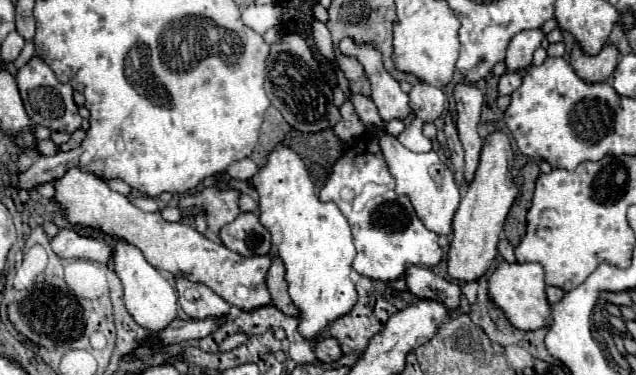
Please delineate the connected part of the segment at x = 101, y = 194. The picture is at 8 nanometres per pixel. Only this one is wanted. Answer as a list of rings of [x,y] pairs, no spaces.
[[[71,168],[63,180],[53,182],[57,188],[55,200],[65,208],[65,218],[71,224],[93,226],[109,236],[119,236],[137,246],[145,260],[159,268],[171,272],[175,278],[187,278],[191,282],[199,282],[209,286],[217,296],[221,296],[231,306],[241,310],[257,310],[261,306],[271,304],[271,296],[265,286],[265,274],[271,266],[271,256],[253,256],[243,258],[237,252],[231,252],[221,242],[213,242],[199,234],[193,226],[183,222],[167,222],[161,212],[143,212],[135,208],[123,194],[111,190],[101,178],[95,174],[81,172],[79,168]]]

